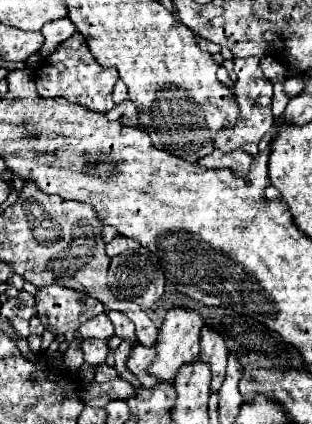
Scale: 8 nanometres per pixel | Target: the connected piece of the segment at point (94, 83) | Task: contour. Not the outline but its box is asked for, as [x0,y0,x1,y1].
[35,32,119,112]

